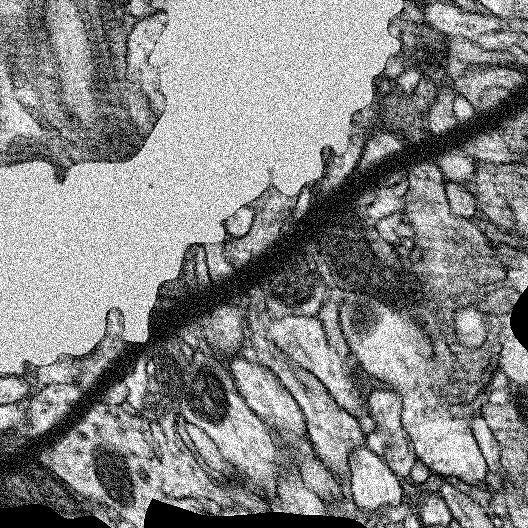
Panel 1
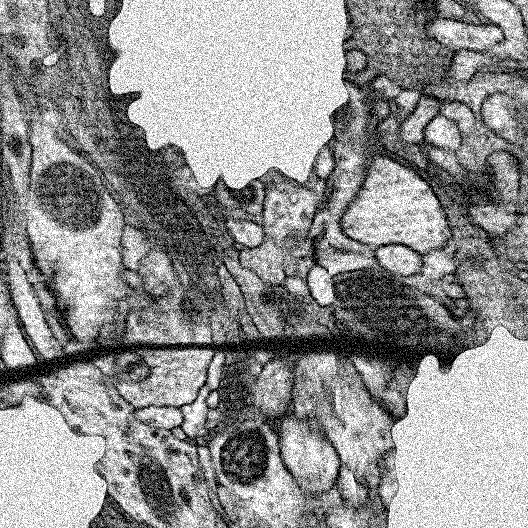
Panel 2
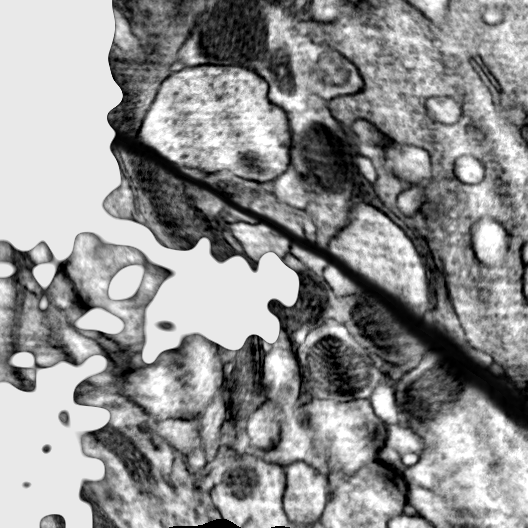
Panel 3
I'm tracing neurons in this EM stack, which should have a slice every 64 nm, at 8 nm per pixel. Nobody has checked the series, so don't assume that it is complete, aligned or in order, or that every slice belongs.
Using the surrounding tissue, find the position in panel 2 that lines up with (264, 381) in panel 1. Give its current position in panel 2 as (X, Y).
(307, 432)

